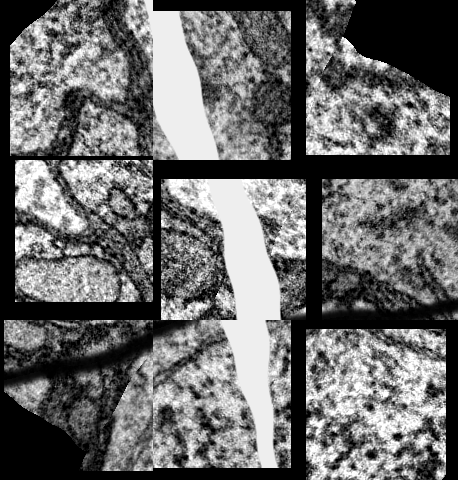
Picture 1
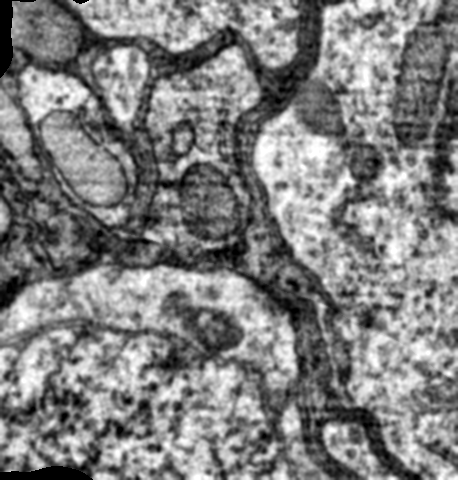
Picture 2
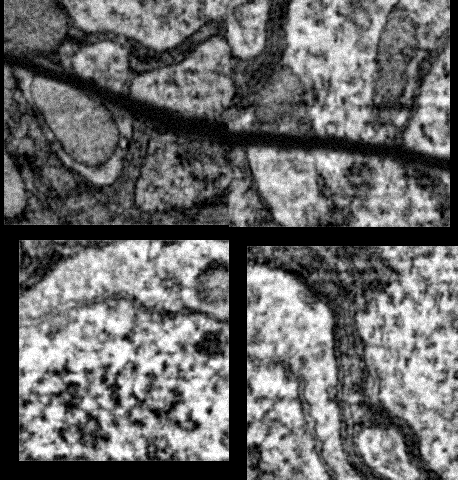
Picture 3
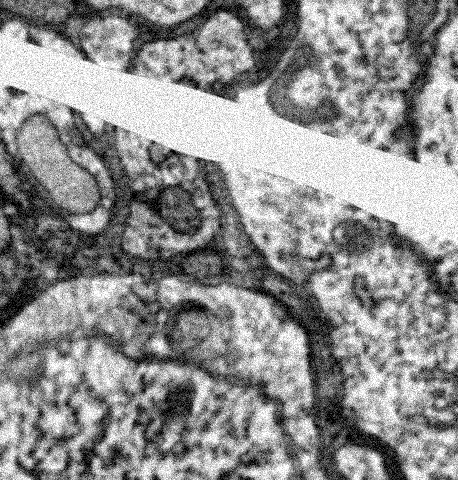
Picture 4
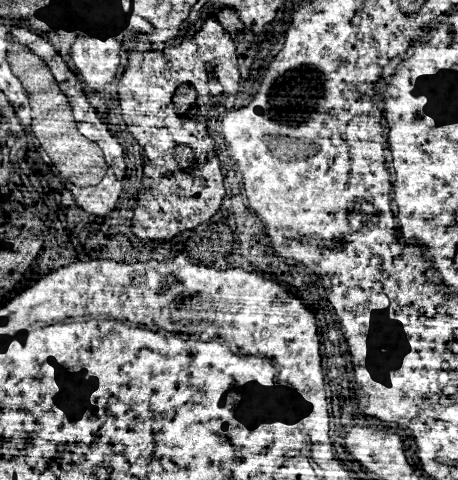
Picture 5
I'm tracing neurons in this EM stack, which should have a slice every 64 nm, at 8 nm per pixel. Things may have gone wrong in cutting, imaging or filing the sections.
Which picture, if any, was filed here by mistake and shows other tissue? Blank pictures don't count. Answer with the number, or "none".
none

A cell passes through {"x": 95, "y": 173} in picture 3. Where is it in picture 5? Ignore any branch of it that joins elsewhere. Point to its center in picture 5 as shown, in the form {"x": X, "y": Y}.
{"x": 98, "y": 200}

